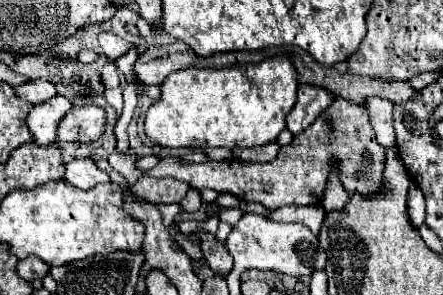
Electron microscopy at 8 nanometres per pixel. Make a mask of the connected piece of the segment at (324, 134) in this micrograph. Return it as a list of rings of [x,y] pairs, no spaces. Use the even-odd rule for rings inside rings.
[[[336,98],[334,104],[312,126],[308,126],[302,134],[294,136],[290,146],[282,146],[280,154],[270,164],[268,162],[250,164],[240,160],[194,164],[194,162],[184,162],[180,158],[160,158],[154,168],[140,170],[136,166],[138,154],[132,148],[128,148],[126,152],[110,154],[108,162],[116,172],[120,172],[128,180],[128,184],[134,184],[140,176],[152,176],[152,178],[170,176],[198,190],[212,188],[218,192],[234,194],[246,202],[260,202],[266,208],[276,210],[286,204],[320,204],[324,184],[332,166],[332,156],[340,160],[340,178],[344,182],[344,188],[350,194],[356,190],[360,194],[374,194],[376,190],[380,190],[384,158],[364,158],[364,154],[358,154],[358,150],[370,140],[374,140],[374,130],[370,124],[368,110],[360,104],[352,104],[344,98]],[[326,118],[332,118],[332,124],[336,128],[334,132],[328,130]]]

